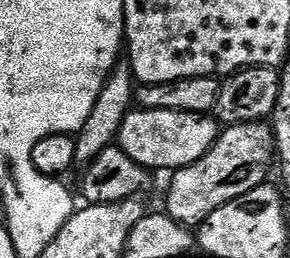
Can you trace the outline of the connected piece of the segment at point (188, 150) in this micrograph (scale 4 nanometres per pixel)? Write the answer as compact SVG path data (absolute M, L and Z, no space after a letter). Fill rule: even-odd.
M133 108L122 120L118 145L134 164L144 166L150 172L168 170L175 172L202 160L216 143L218 123L206 114L191 114L188 110L145 110Z

